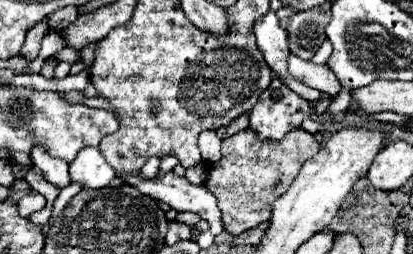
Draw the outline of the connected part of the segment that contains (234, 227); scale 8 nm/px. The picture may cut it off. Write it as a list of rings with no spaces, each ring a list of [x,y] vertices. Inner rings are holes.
[[[302,126],[288,132],[288,136],[284,136],[282,140],[260,140],[260,136],[256,136],[256,132],[252,132],[252,128],[246,128],[234,136],[228,136],[222,142],[222,158],[218,162],[210,164],[210,172],[208,172],[208,178],[204,182],[204,186],[218,198],[218,208],[222,210],[222,222],[224,222],[226,232],[236,236],[244,230],[258,226],[260,222],[266,222],[272,214],[274,200],[278,196],[282,196],[284,190],[290,188],[290,184],[296,178],[296,174],[300,172],[302,164],[308,158],[312,158],[318,150],[320,150],[320,144]],[[284,148],[300,148],[300,152],[288,152],[288,156],[284,156]]]

